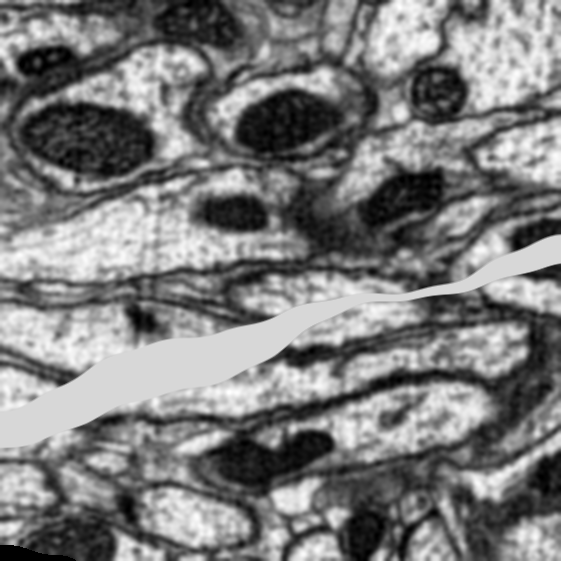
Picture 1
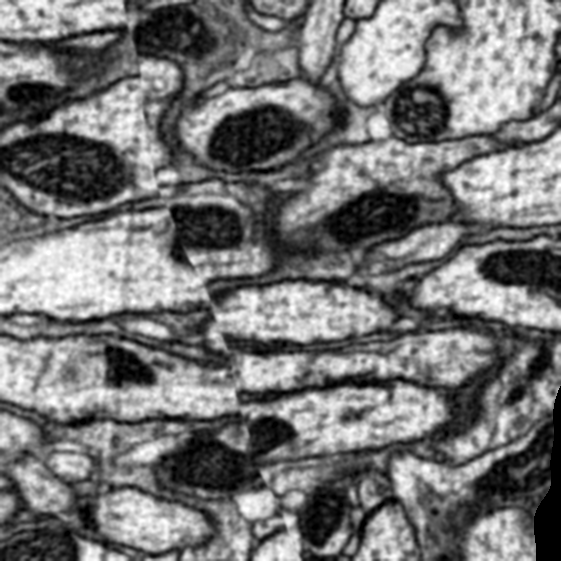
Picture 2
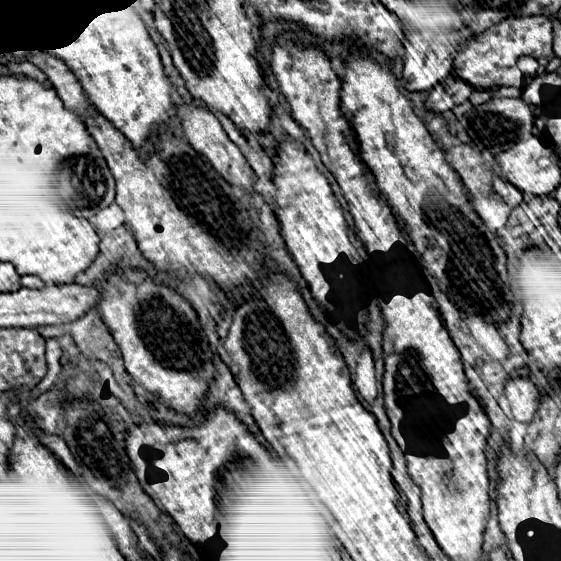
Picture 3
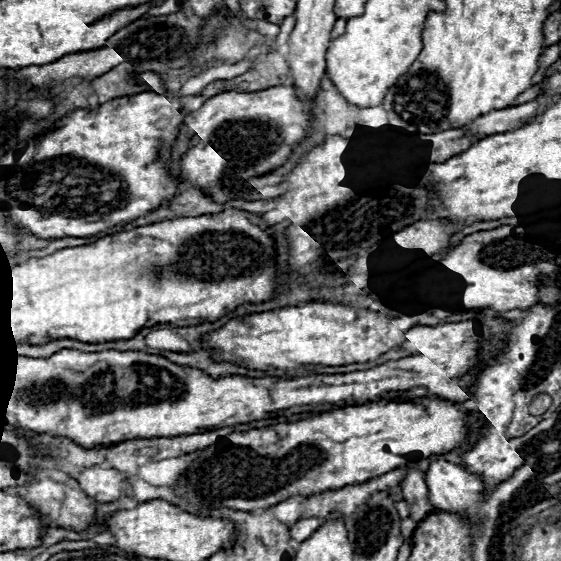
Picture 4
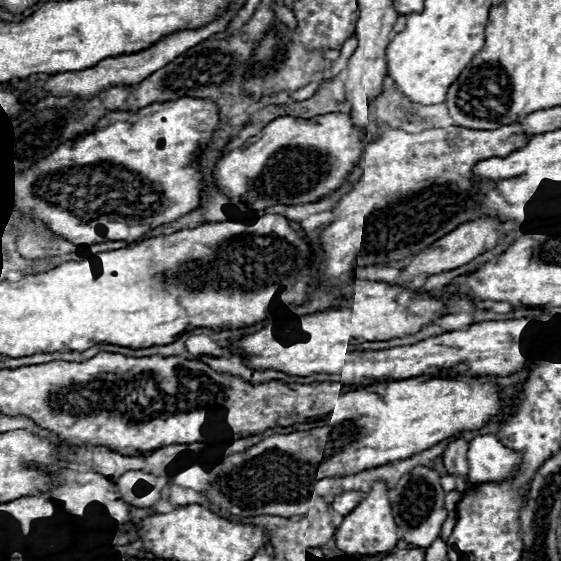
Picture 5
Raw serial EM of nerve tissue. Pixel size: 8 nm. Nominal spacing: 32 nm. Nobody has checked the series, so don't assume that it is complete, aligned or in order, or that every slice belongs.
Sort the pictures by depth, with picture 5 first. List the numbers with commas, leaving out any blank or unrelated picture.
5, 4, 3, 2, 1

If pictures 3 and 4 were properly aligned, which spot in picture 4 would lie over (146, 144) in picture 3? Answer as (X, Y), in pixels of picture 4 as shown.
(436, 177)

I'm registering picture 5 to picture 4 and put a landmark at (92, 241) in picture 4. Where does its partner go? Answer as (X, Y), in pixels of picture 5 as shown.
(132, 246)

